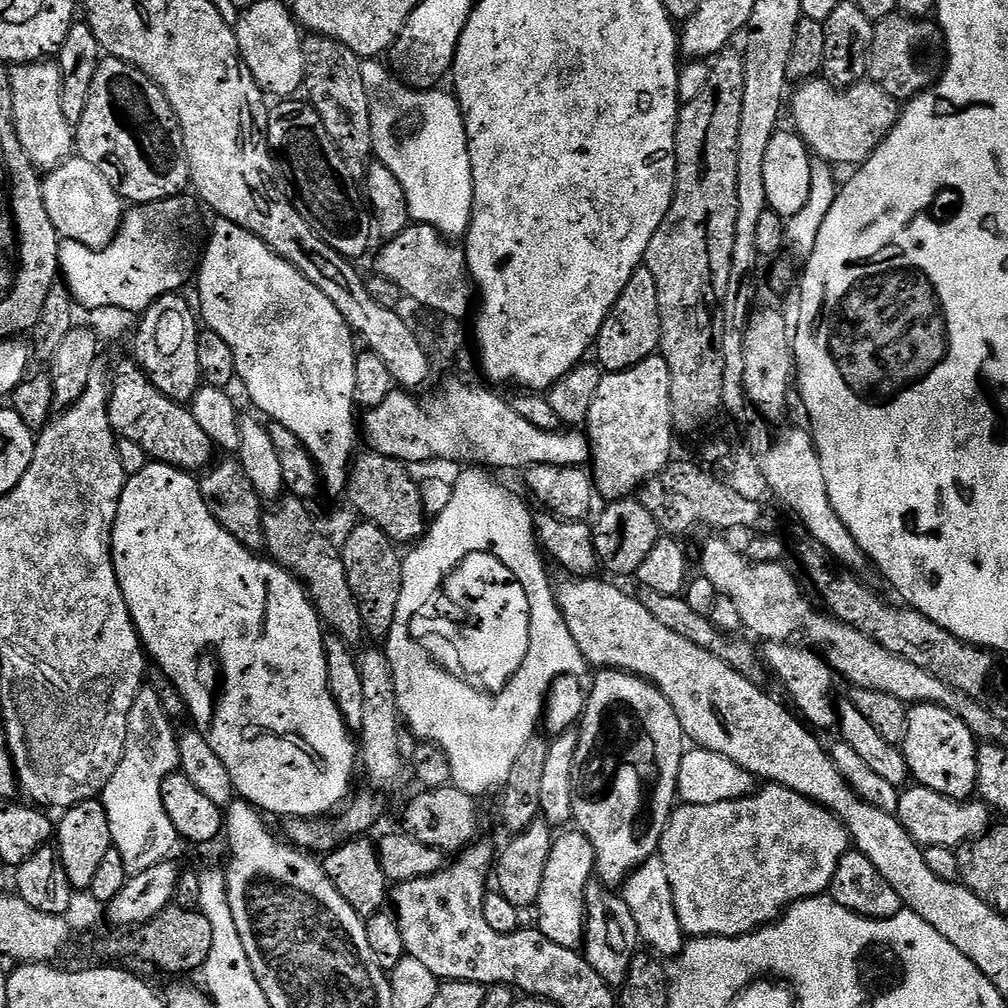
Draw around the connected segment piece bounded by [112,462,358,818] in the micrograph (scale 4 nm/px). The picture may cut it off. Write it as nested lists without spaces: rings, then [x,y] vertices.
[[[149,462],[142,470],[138,470],[134,484],[136,484],[136,500],[130,501],[129,504],[127,501],[126,504],[128,524],[117,522],[112,531],[112,555],[116,561],[118,586],[126,598],[126,606],[132,615],[132,624],[136,627],[136,633],[140,635],[140,643],[144,645],[145,653],[150,657],[151,663],[153,660],[172,679],[173,686],[180,691],[180,696],[184,699],[193,722],[196,723],[193,724],[195,731],[202,733],[210,750],[214,750],[214,754],[222,758],[222,766],[230,770],[230,782],[235,786],[239,799],[248,801],[253,808],[269,817],[324,818],[335,813],[349,799],[353,791],[352,775],[356,772],[356,764],[358,768],[358,744],[350,735],[336,699],[332,696],[328,684],[327,654],[324,649],[326,628],[304,585],[292,573],[271,559],[259,560],[261,557],[257,553],[243,548],[217,522],[202,498],[195,475],[183,472],[180,468],[172,468],[168,464]]]

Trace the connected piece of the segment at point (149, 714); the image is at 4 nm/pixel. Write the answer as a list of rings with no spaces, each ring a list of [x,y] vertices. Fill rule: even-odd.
[[[149,686],[141,687],[134,698],[134,706],[128,715],[128,733],[126,746],[120,765],[108,780],[102,793],[102,811],[106,818],[110,818],[110,834],[115,852],[122,854],[122,862],[126,862],[129,876],[137,876],[154,866],[165,863],[172,852],[172,847],[178,844],[178,837],[174,830],[174,822],[170,822],[170,814],[166,814],[166,806],[162,798],[162,784],[168,776],[173,775],[180,767],[180,741],[178,732],[172,729],[168,716],[164,713],[164,704],[160,696]]]

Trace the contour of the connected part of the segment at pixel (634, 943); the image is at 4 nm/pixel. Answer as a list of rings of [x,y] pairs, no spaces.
[[[592,882],[585,891],[585,906],[587,908],[587,924],[584,927],[582,954],[598,970],[598,978],[609,984],[612,989],[623,988],[628,971],[632,965],[642,941],[638,934],[638,926],[626,906],[623,895],[616,896],[611,887],[599,882]]]

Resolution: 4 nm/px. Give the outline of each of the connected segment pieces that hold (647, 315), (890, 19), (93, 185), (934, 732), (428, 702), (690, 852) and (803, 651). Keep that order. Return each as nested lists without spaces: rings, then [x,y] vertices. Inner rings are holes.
[[[641,266],[632,275],[620,295],[620,300],[606,318],[600,335],[596,338],[594,356],[596,352],[595,359],[605,373],[625,372],[627,368],[641,364],[647,356],[653,355],[661,344],[658,286],[654,282],[654,274],[650,274],[647,267]]]
[[[893,14],[875,21],[869,60],[869,79],[894,99],[907,102],[932,87],[940,79],[946,63],[944,33],[939,23],[928,18]]]
[[[79,158],[67,160],[43,177],[42,187],[46,214],[50,214],[50,222],[54,222],[56,233],[61,238],[87,248],[105,248],[116,237],[126,212],[125,205],[114,186],[110,186],[108,179],[97,168],[90,166],[90,162]]]
[[[918,704],[908,710],[908,734],[902,751],[911,779],[951,800],[967,801],[977,791],[980,778],[978,741],[950,710],[937,704]]]
[[[464,470],[460,477],[455,477],[452,486],[452,498],[450,506],[440,516],[431,521],[426,535],[411,549],[412,552],[404,560],[404,576],[402,572],[402,596],[407,600],[423,600],[424,604],[418,604],[412,607],[408,612],[404,610],[397,611],[392,629],[388,631],[386,637],[386,651],[388,661],[392,667],[392,677],[394,678],[394,690],[396,691],[396,701],[400,707],[400,714],[405,725],[410,727],[411,735],[419,738],[421,741],[437,748],[445,750],[451,749],[451,744],[464,744],[464,760],[468,764],[477,764],[484,768],[481,772],[460,772],[457,771],[454,776],[455,787],[461,788],[464,792],[469,792],[472,796],[481,797],[482,792],[488,792],[495,784],[504,786],[508,782],[508,775],[518,762],[518,754],[522,754],[524,743],[530,742],[534,735],[532,724],[539,725],[542,720],[542,713],[548,695],[548,689],[552,687],[553,682],[559,676],[580,676],[584,671],[589,671],[590,665],[584,659],[582,653],[570,630],[568,624],[564,621],[564,615],[560,612],[557,593],[554,591],[554,584],[548,581],[548,572],[544,569],[545,557],[542,555],[542,549],[538,543],[536,526],[534,523],[533,509],[528,509],[528,504],[524,500],[519,500],[512,492],[507,492],[496,480],[491,480],[489,473],[484,470]],[[488,572],[496,576],[496,572],[510,572],[512,577],[518,578],[519,585],[526,590],[526,596],[529,599],[529,605],[526,608],[520,608],[520,612],[480,612],[480,600],[496,600],[496,596],[480,596],[476,588],[488,580]]]
[[[765,783],[764,789],[753,791],[752,795],[743,800],[731,800],[730,802],[718,802],[714,806],[694,806],[681,803],[673,811],[668,820],[666,830],[662,834],[662,842],[658,858],[662,866],[666,866],[666,878],[670,878],[670,890],[674,894],[674,906],[678,914],[678,922],[682,930],[689,937],[697,936],[747,936],[749,932],[755,932],[777,920],[794,904],[801,900],[811,900],[814,896],[824,896],[831,889],[832,879],[838,870],[841,859],[850,850],[850,833],[844,824],[832,812],[827,812],[821,804],[815,804],[802,794],[798,794],[789,788],[783,788],[780,784]]]
[[[792,642],[787,644],[769,643],[765,648],[768,649],[763,649],[763,663],[769,673],[773,672],[776,675],[777,682],[784,687],[785,694],[792,699],[791,707],[813,729],[821,730],[820,728],[832,727],[835,729],[838,724],[838,700],[832,697],[834,673],[828,661],[819,652],[807,646],[797,646]]]

